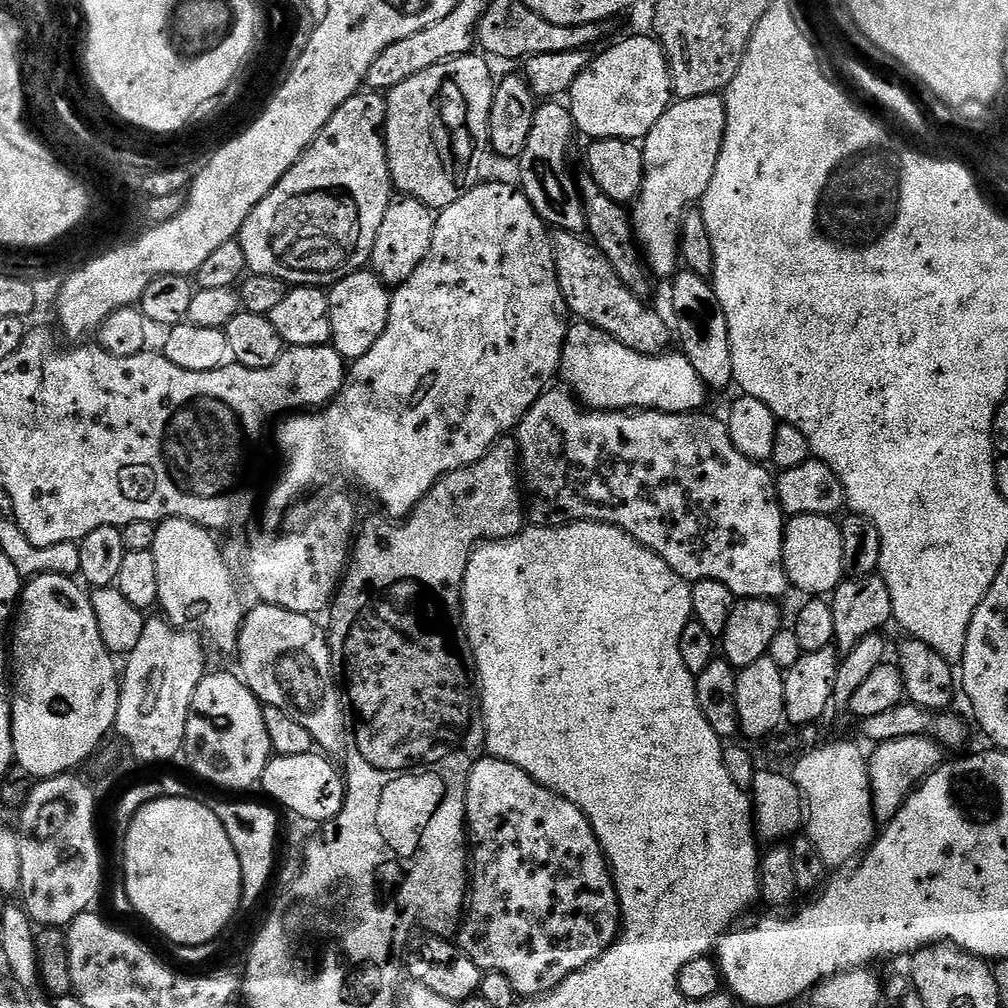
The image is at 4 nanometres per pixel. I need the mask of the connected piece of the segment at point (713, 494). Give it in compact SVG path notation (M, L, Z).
M549 387L534 402L534 406L530 406L530 410L520 420L518 427L514 432L514 439L518 445L518 468L522 473L522 492L526 497L526 516L529 521L537 528L563 528L569 522L595 522L598 524L613 524L616 528L621 528L626 534L630 534L642 546L646 546L654 554L658 554L662 558L662 562L666 562L666 566L670 566L670 570L674 570L674 574L678 574L684 580L695 582L697 580L713 580L714 582L722 582L725 584L737 598L745 600L776 600L784 591L789 591L788 575L784 569L784 526L786 517L784 511L780 509L778 502L778 494L776 493L776 482L773 473L768 473L763 463L746 458L746 454L738 454L738 446L734 446L734 442L730 442L730 434L728 433L728 425L723 419L715 420L712 416L704 416L705 414L693 414L683 412L682 414L670 414L669 412L642 412L633 410L630 412L598 412L589 410L572 395L571 391L565 390L563 387Z

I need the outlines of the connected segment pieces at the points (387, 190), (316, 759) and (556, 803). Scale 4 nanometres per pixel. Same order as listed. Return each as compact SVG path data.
M361 90L356 95L351 96L332 115L330 122L326 122L324 129L318 133L315 142L304 151L304 155L300 157L299 162L272 187L270 194L266 194L266 198L262 198L262 202L258 202L258 206L254 206L254 210L248 215L244 225L240 227L238 239L242 250L246 254L249 273L257 276L282 278L289 286L331 286L337 284L340 280L345 280L350 274L361 271L371 261L374 238L378 238L378 226L382 226L382 218L386 218L388 205L394 199L392 175L388 169L388 151L384 149L383 138L384 119L387 113L388 101L379 91Z
M313 750L306 754L293 756L273 755L269 760L262 789L269 796L269 801L277 800L281 809L290 810L303 817L312 819L317 826L323 826L339 814L344 805L345 777L331 764L327 755Z
M485 755L477 760L475 766L470 770L464 814L466 832L470 837L470 895L466 900L466 915L463 917L458 933L458 946L467 954L470 962L474 962L474 966L480 968L481 973L506 974L506 978L510 978L510 986L514 986L517 997L539 998L546 996L559 984L566 982L566 978L570 978L570 974L590 966L592 962L603 955L622 931L620 903L616 893L616 884L612 881L609 862L600 849L600 843L586 818L586 814L582 814L582 810L578 806L574 806L556 792L542 787L538 781L526 775L521 768L505 760L499 760L497 756Z

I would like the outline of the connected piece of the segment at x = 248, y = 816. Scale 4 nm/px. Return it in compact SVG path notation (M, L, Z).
M216 800L211 801L210 804L214 814L218 814L226 834L230 834L230 842L234 842L234 854L238 854L238 862L242 866L242 890L245 905L259 902L260 895L268 888L268 883L273 883L274 873L278 868L278 858L276 862L276 816L267 808L269 805L264 804L251 804L248 800L236 800L233 804L228 800Z

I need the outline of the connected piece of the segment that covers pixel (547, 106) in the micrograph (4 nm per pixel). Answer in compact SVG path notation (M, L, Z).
M560 102L541 103L534 114L534 122L530 126L530 138L526 138L524 153L518 158L518 165L520 164L518 184L531 202L532 208L544 219L545 225L561 232L580 234L585 231L584 204L580 201L574 176L572 180L572 172L568 169L568 151L572 148L572 136L574 137L574 125L571 111L565 105L563 108Z

